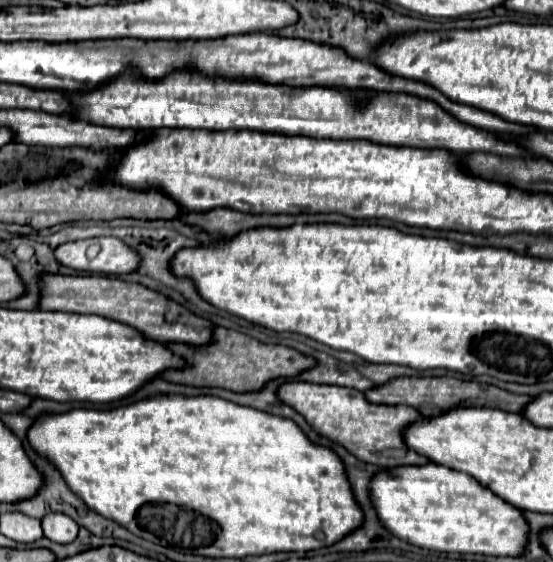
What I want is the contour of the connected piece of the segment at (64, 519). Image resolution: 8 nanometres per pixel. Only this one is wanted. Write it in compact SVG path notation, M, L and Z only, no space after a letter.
M51 512L51 514L45 514L43 520L43 534L53 540L53 542L61 542L61 544L67 544L67 542L73 542L77 538L77 522L67 516L67 514L59 514L59 512Z

